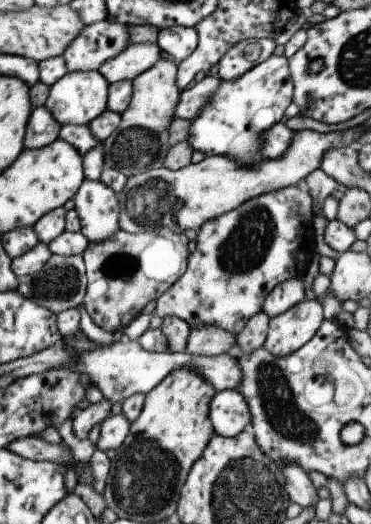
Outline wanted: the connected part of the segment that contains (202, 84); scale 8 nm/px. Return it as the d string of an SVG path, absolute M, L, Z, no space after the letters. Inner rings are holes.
M204 75L200 82L184 89L179 96L174 117L191 120L211 101L214 91L219 87L220 79Z

